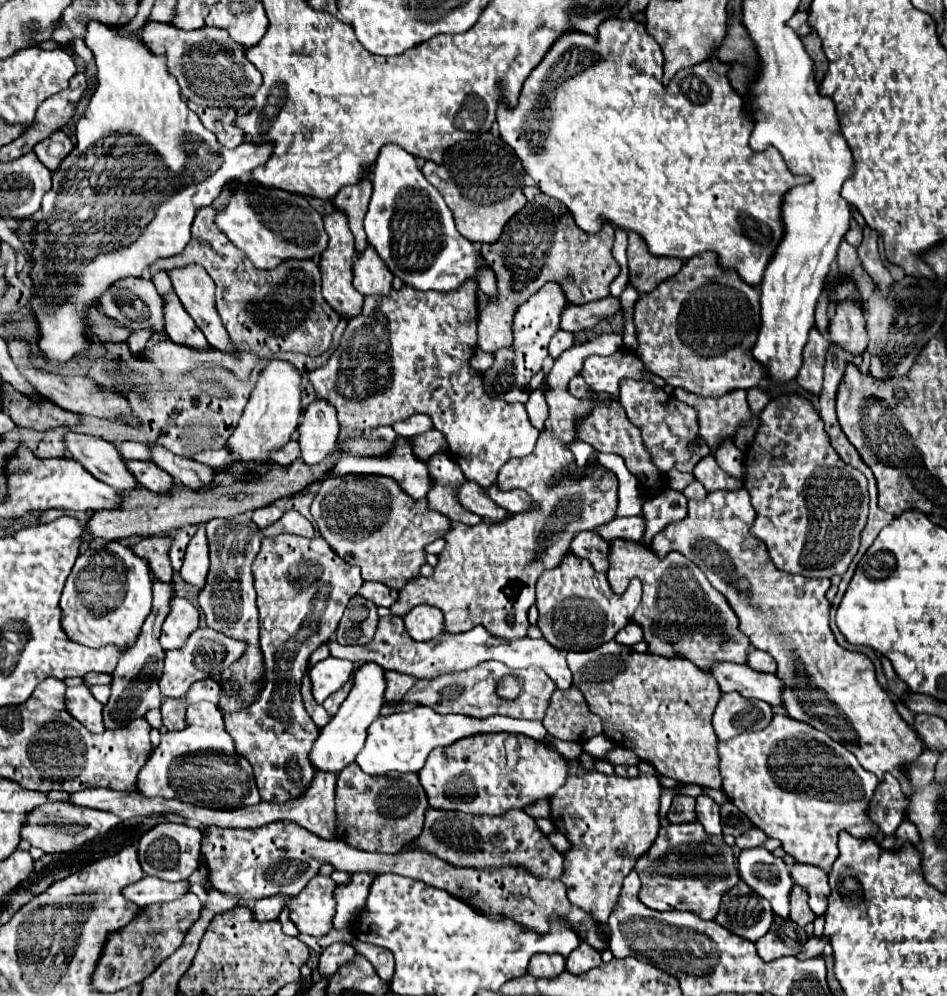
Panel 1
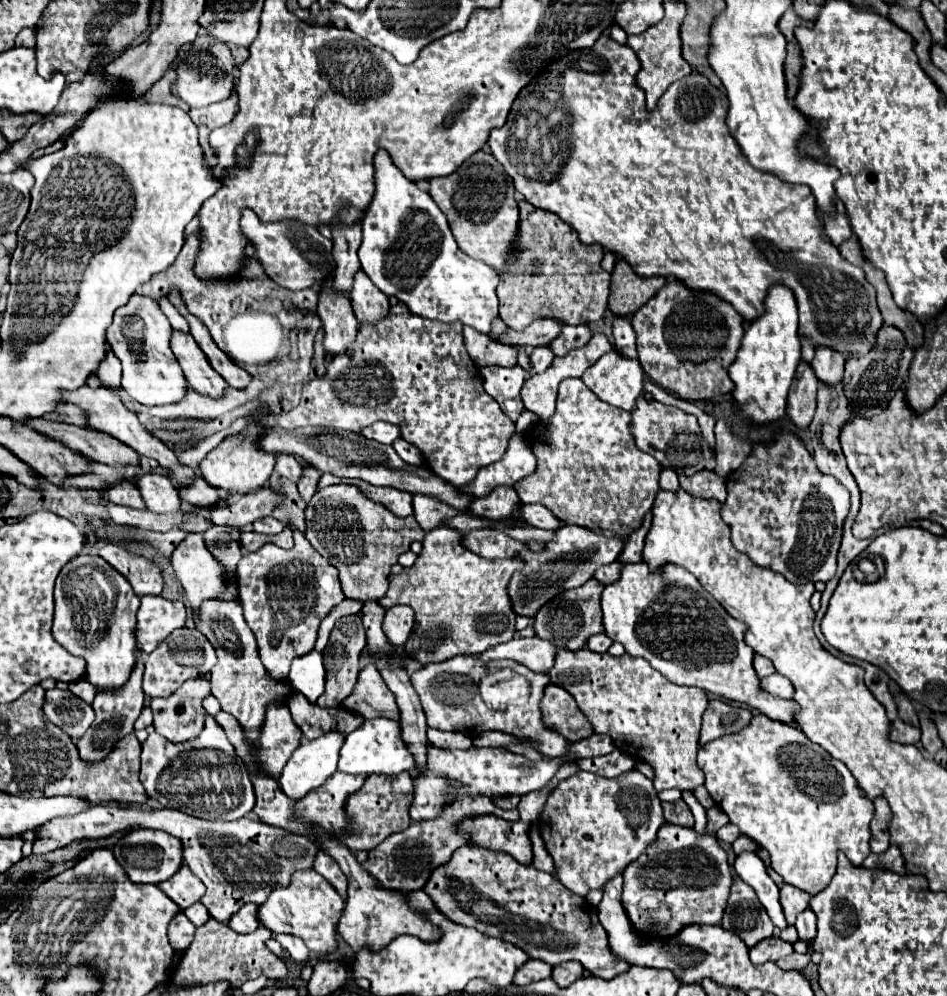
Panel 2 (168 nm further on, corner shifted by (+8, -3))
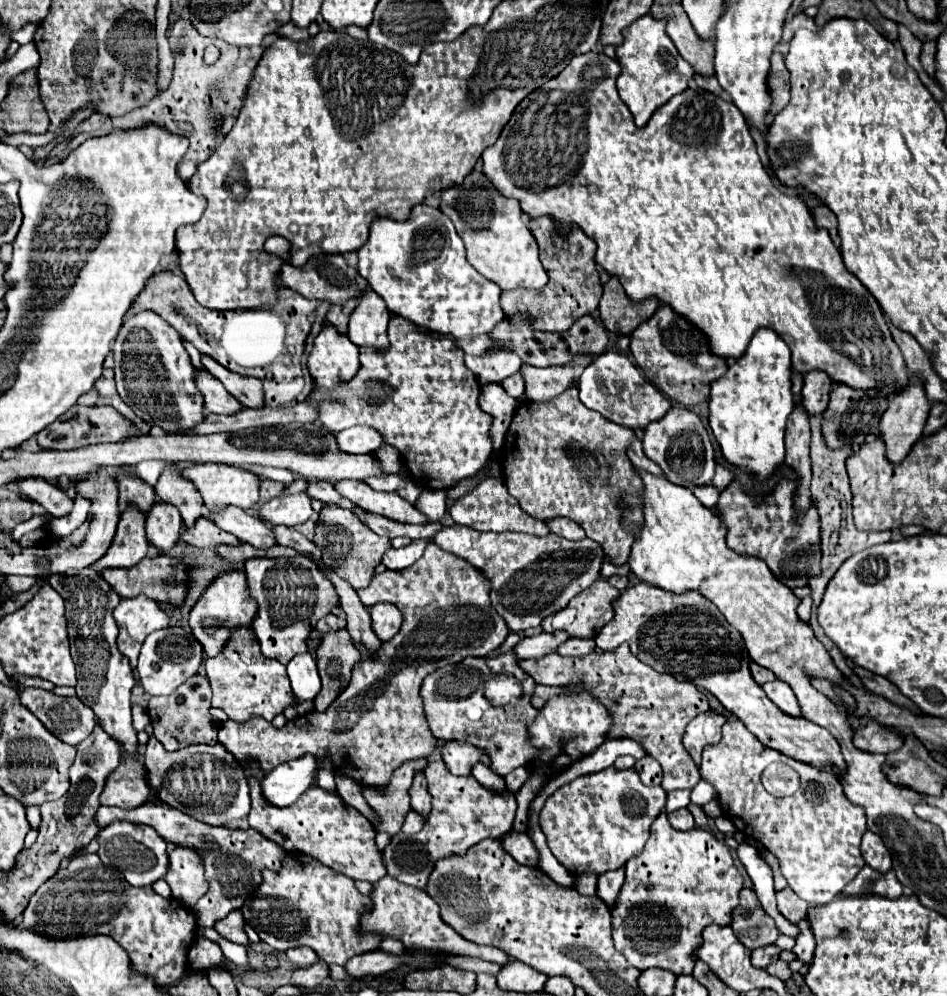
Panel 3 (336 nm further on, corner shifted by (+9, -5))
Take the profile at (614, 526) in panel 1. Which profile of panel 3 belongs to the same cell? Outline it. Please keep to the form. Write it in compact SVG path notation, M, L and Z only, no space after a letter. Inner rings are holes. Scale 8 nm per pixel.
M451 525L441 529L433 541L481 569L493 583L491 587L491 603L497 609L497 613L507 621L511 631L525 631L527 627L537 627L549 613L555 613L563 609L577 593L587 589L593 581L601 575L601 565L605 561L603 547L593 539L581 539L581 541L567 541L563 537L557 537L553 533L545 537L531 537L523 533L481 533L475 529L469 529L465 525Z

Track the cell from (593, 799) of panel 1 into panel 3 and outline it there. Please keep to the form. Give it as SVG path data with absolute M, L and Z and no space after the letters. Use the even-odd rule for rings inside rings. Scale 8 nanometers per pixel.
M613 767L603 769L599 773L591 773L585 777L577 777L571 783L559 787L543 805L539 815L541 831L547 837L547 845L557 861L575 877L583 873L601 875L609 869L619 869L627 863L627 859L639 855L651 837L651 823L657 819L661 809L665 807L665 791L661 787L647 787L641 783L639 775L633 769L617 771Z

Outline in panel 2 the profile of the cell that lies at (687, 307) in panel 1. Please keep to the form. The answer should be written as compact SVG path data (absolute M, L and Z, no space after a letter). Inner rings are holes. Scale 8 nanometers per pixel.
M668 281L654 299L650 299L632 315L632 327L638 337L636 347L642 369L656 385L676 393L684 401L706 401L710 397L732 391L734 383L728 377L728 367L736 359L744 335L744 321L730 303L704 291L692 291L680 281Z

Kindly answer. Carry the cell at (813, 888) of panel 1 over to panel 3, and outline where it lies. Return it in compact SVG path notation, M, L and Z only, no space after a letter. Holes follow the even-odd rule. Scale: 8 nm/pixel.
M803 919L803 921L797 923L797 927L799 927L799 935L797 935L797 945L793 947L793 953L797 955L797 959L811 963L811 957L813 957L813 951L815 951L815 939L813 939L809 921Z

